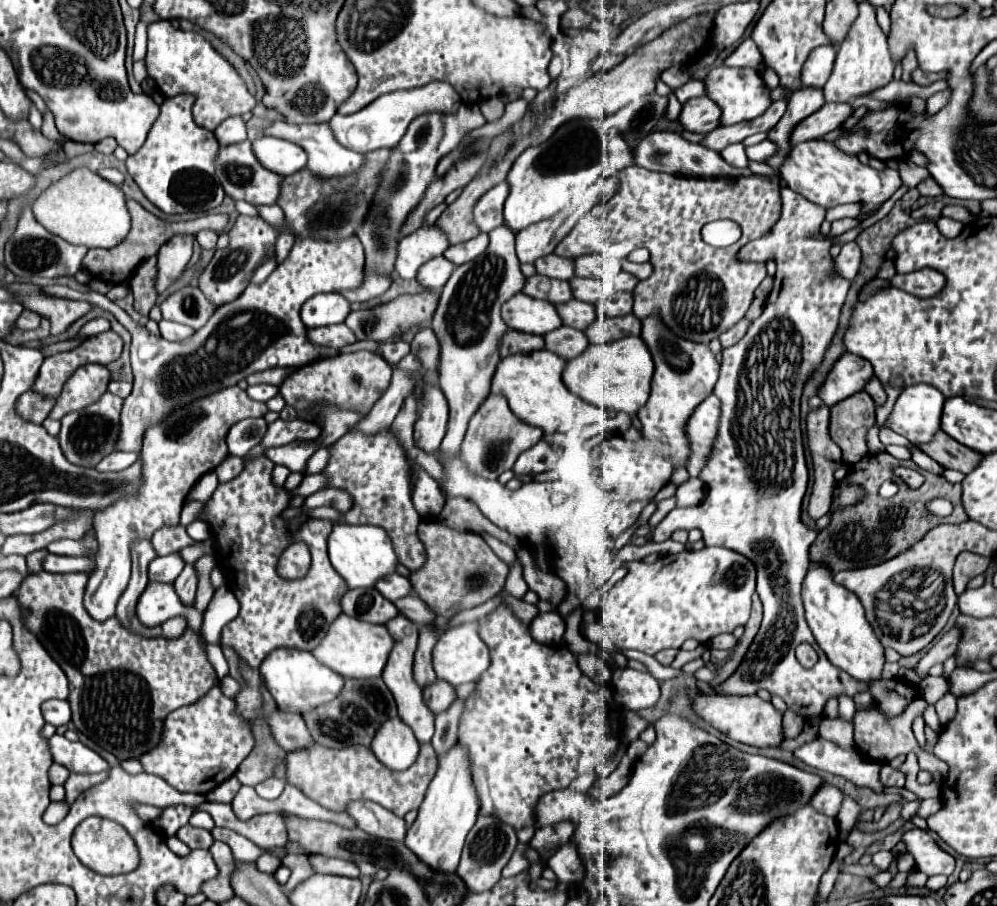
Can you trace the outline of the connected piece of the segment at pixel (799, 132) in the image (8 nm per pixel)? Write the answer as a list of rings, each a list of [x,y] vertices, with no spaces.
[[[823,104],[817,112],[803,118],[803,122],[793,128],[793,134],[789,136],[791,148],[799,142],[815,140],[831,130],[837,130],[851,114],[853,110],[849,104]]]

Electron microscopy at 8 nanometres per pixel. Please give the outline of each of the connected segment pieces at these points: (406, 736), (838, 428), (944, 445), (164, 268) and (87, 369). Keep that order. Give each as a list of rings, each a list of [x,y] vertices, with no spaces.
[[[397,716],[381,724],[371,742],[371,750],[387,768],[401,772],[415,762],[419,742],[413,738],[413,730]]]
[[[865,390],[831,406],[829,436],[841,448],[845,464],[859,462],[867,454],[865,434],[875,424],[875,402]]]
[[[939,430],[931,442],[917,444],[917,448],[927,456],[931,456],[935,462],[939,462],[943,468],[959,470],[963,474],[969,474],[981,460],[981,454],[963,444],[957,444],[943,430]]]
[[[175,236],[165,246],[161,246],[157,254],[157,292],[165,292],[169,286],[173,286],[185,272],[187,264],[193,254],[193,238],[195,236]]]
[[[85,364],[81,366],[65,384],[61,396],[57,398],[49,418],[61,420],[69,412],[83,410],[95,404],[105,392],[107,384],[111,382],[111,372],[101,364]]]

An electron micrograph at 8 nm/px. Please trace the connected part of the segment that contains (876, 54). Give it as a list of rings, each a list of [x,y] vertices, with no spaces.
[[[861,2],[859,18],[853,22],[847,38],[841,42],[833,74],[823,86],[825,102],[849,102],[851,98],[871,94],[873,90],[879,90],[893,80],[893,70],[895,62],[889,56],[887,36],[883,34],[883,30],[875,20],[875,8],[867,2]]]

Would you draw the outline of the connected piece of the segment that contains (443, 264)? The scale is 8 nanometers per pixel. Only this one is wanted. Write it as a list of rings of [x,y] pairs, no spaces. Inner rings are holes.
[[[437,256],[429,262],[425,262],[419,270],[417,270],[417,282],[427,288],[427,290],[441,290],[445,286],[445,282],[449,280],[449,276],[453,274],[455,266],[445,260],[443,256]]]

